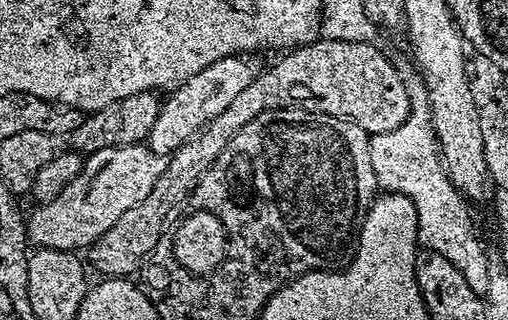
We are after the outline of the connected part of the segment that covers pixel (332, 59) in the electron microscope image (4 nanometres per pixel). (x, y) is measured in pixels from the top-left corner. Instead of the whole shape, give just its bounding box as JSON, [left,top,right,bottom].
[88,38,409,278]

